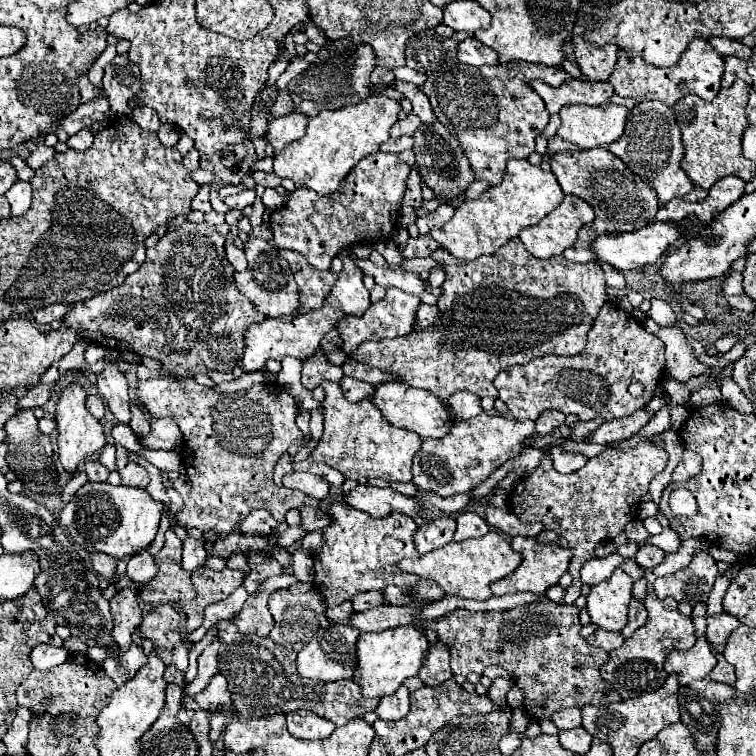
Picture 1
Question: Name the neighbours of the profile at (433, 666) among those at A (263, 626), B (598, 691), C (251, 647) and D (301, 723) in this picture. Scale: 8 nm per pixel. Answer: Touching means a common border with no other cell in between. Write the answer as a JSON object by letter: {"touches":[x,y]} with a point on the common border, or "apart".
{"A":"apart","B":{"touches":[449,655]},"C":"apart","D":"apart"}

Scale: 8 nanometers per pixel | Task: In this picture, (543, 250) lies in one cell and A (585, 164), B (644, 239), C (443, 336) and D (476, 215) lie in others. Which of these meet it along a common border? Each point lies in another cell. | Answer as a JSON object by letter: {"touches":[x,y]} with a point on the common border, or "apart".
{"A":{"touches":[585,224]},"B":"apart","C":{"touches":[533,254]},"D":{"touches":[543,216]}}

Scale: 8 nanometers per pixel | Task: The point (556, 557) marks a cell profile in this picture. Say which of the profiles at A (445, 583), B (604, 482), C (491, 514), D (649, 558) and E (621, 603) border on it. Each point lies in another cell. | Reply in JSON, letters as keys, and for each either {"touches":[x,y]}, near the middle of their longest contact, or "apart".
{"A":{"touches":[511,572]},"B":{"touches":[571,553]},"C":{"touches":[523,536]},"D":"apart","E":"apart"}

